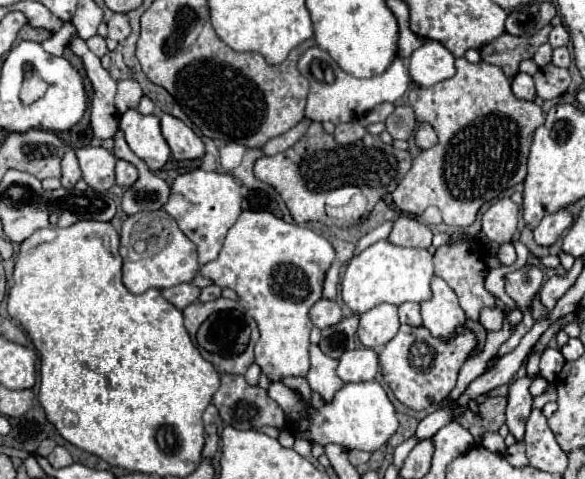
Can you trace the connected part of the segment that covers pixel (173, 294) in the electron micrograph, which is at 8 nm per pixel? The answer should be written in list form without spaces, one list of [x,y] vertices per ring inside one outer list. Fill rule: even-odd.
[[[178,284],[178,286],[162,290],[162,296],[168,302],[172,302],[178,310],[184,310],[186,306],[190,306],[190,304],[194,304],[198,300],[200,288],[196,288],[194,284]]]

